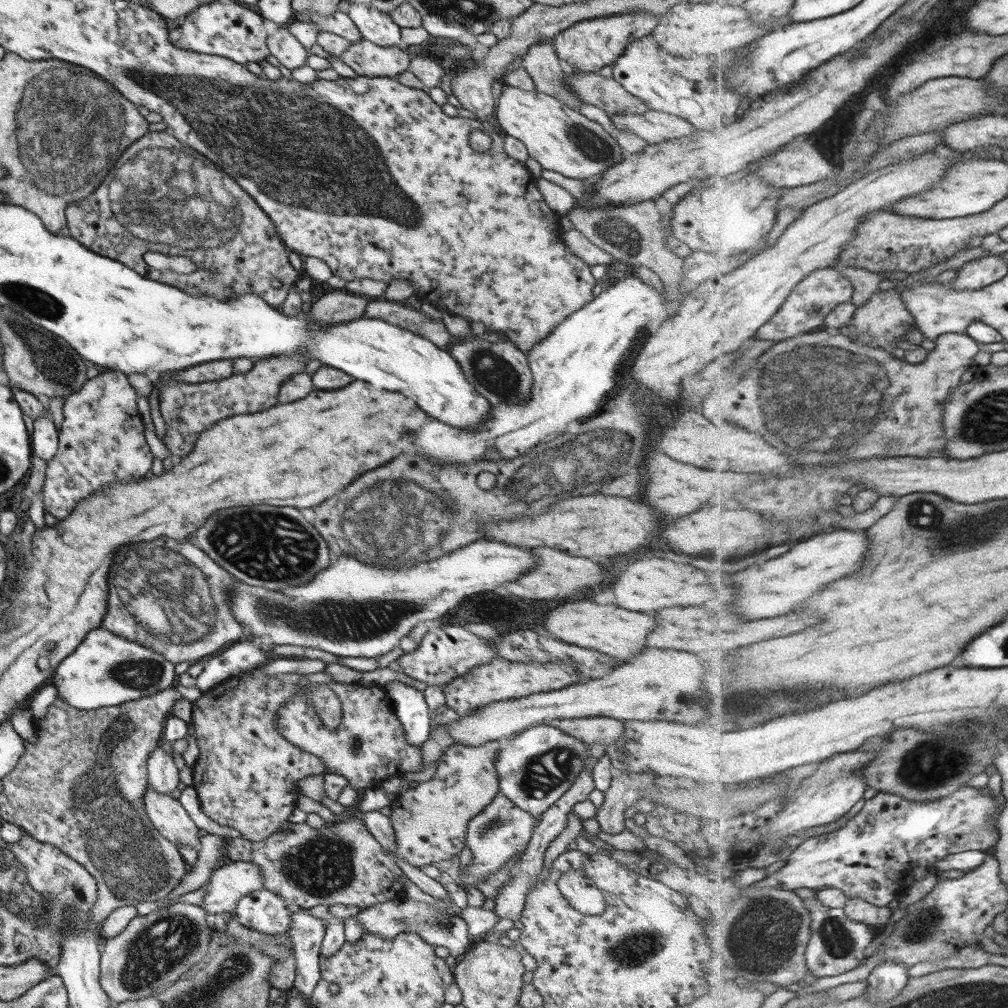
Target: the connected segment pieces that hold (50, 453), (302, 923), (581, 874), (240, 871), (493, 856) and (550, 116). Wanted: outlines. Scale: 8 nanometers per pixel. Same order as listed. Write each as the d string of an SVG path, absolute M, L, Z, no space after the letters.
M48 410L34 420L34 432L31 435L33 454L48 463L55 457L58 450L58 432L52 422L52 415Z
M306 911L293 913L288 935L293 942L296 957L296 977L293 988L305 999L311 997L312 991L320 980L320 949L326 933L326 921L316 918Z
M582 869L565 872L556 883L569 905L578 912L594 916L605 911L604 891Z
M238 861L222 865L212 872L204 887L206 895L201 907L218 918L227 912L232 913L238 900L265 888L264 877L257 864Z
M499 794L480 814L470 820L465 841L473 854L472 863L466 876L461 875L458 869L460 884L469 883L477 886L478 881L487 879L489 874L505 867L508 861L518 864L535 829L535 818L522 810L514 801Z
M505 85L498 102L495 105L493 122L503 135L514 136L524 143L530 157L538 162L543 170L552 170L567 178L585 181L585 179L608 171L623 160L621 146L615 136L612 136L601 124L582 116L570 106L549 94L538 90L524 91L514 86Z

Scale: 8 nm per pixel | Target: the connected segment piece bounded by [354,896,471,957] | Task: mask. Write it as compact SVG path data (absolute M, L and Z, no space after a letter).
M404 896L371 905L370 908L364 908L354 917L362 924L364 932L380 935L386 940L392 940L402 932L414 932L435 947L444 946L444 948L448 948L449 954L454 957L469 950L471 934L468 933L468 926L464 919L458 915L458 912L445 912L443 908L424 902L410 901Z

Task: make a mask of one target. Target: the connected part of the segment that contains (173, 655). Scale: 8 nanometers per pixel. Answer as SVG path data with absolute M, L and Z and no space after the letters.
M160 537L151 541L125 544L113 556L113 563L108 571L110 596L107 596L107 613L101 626L124 637L128 642L144 645L144 648L164 656L174 665L182 662L193 664L243 638L243 624L235 621L229 601L235 581L236 578L190 540Z

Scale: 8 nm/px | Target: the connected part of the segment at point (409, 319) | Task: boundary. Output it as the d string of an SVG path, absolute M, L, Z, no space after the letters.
M373 301L366 306L363 316L385 320L398 328L409 330L422 338L433 342L438 348L448 351L454 337L448 333L442 321L429 319L422 312L409 304L399 302Z

